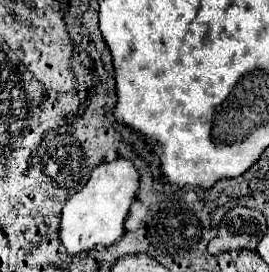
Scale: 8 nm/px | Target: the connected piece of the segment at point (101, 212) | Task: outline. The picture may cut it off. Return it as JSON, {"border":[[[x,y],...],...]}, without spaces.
{"border":[[[115,159],[111,163],[101,163],[93,169],[87,185],[73,193],[63,209],[59,221],[59,241],[63,243],[67,255],[77,255],[91,251],[97,245],[111,245],[123,237],[123,223],[129,213],[129,207],[135,199],[139,187],[139,173],[129,159]]]}

